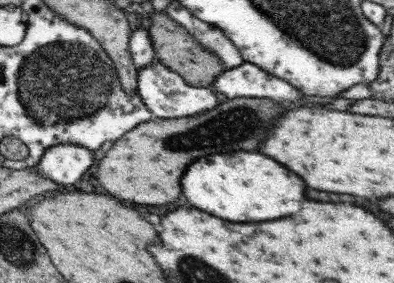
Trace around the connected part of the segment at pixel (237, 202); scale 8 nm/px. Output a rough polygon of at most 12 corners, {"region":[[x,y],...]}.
{"region":[[255,151],[199,157],[181,177],[195,209],[269,221],[305,183]]}

